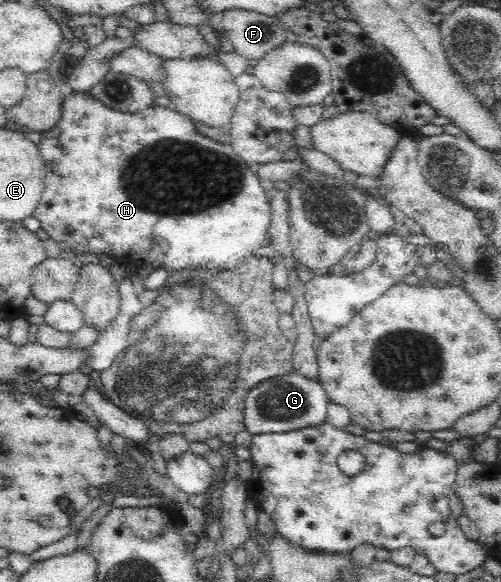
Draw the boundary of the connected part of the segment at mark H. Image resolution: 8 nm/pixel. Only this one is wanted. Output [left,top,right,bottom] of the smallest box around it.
[33,92,272,272]

